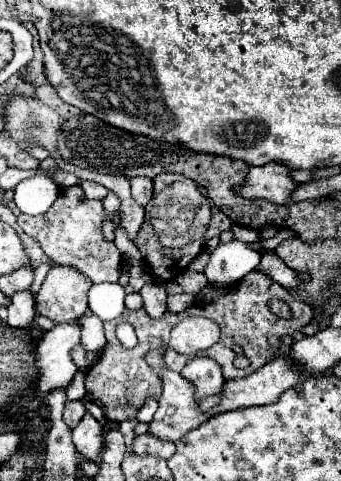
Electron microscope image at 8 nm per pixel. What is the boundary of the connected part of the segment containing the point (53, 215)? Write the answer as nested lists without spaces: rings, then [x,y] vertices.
[[[81,186],[65,188],[59,198],[53,202],[53,206],[41,214],[41,216],[27,216],[21,214],[17,218],[19,226],[27,236],[37,240],[41,250],[61,266],[73,266],[91,282],[117,282],[121,272],[119,266],[123,262],[121,252],[115,248],[115,244],[103,240],[101,224],[105,218],[103,202],[101,200],[89,200],[83,196]]]

